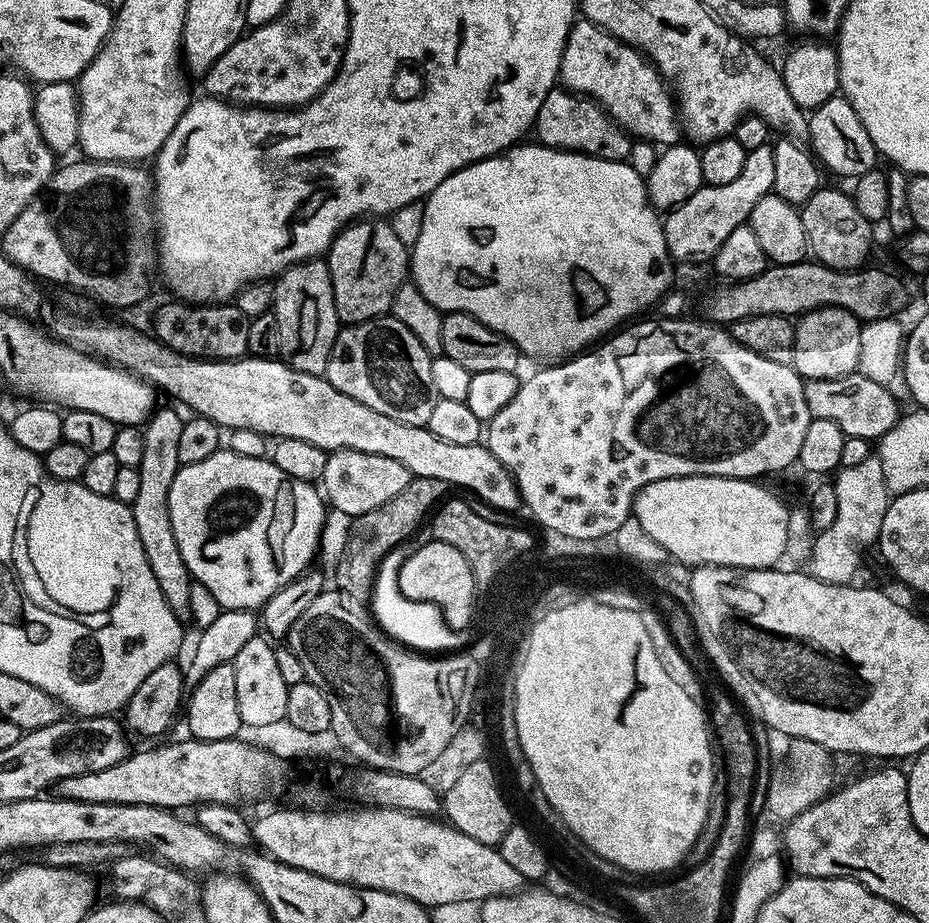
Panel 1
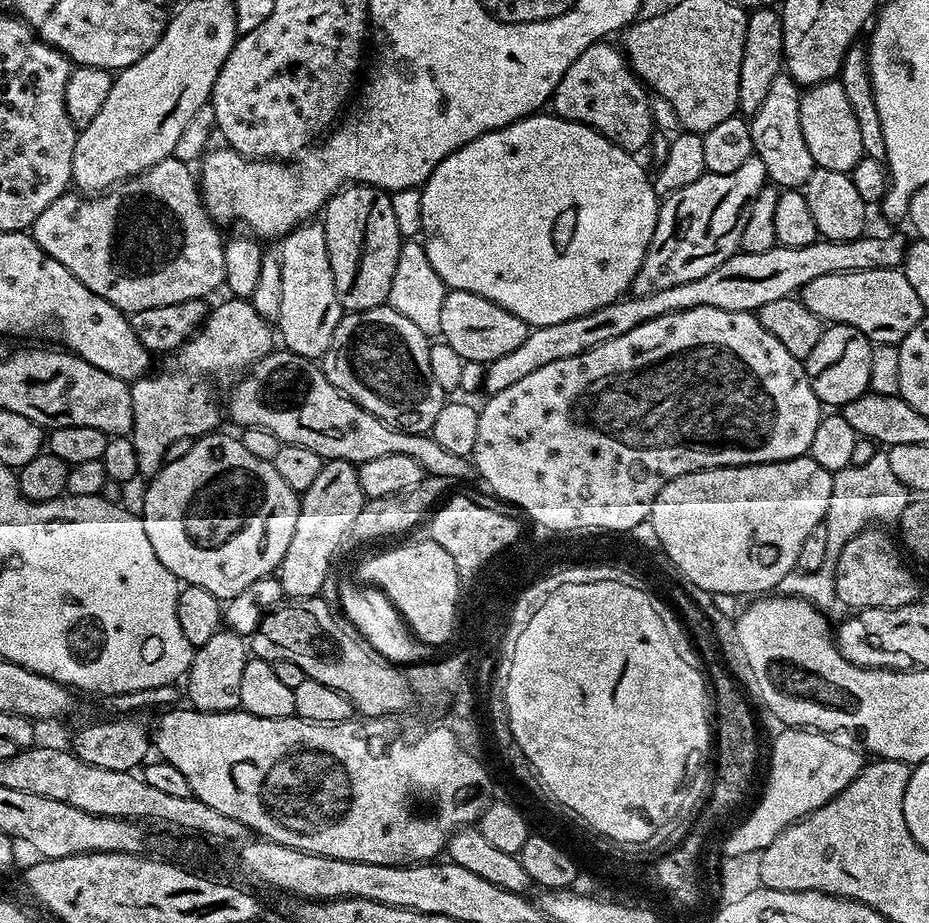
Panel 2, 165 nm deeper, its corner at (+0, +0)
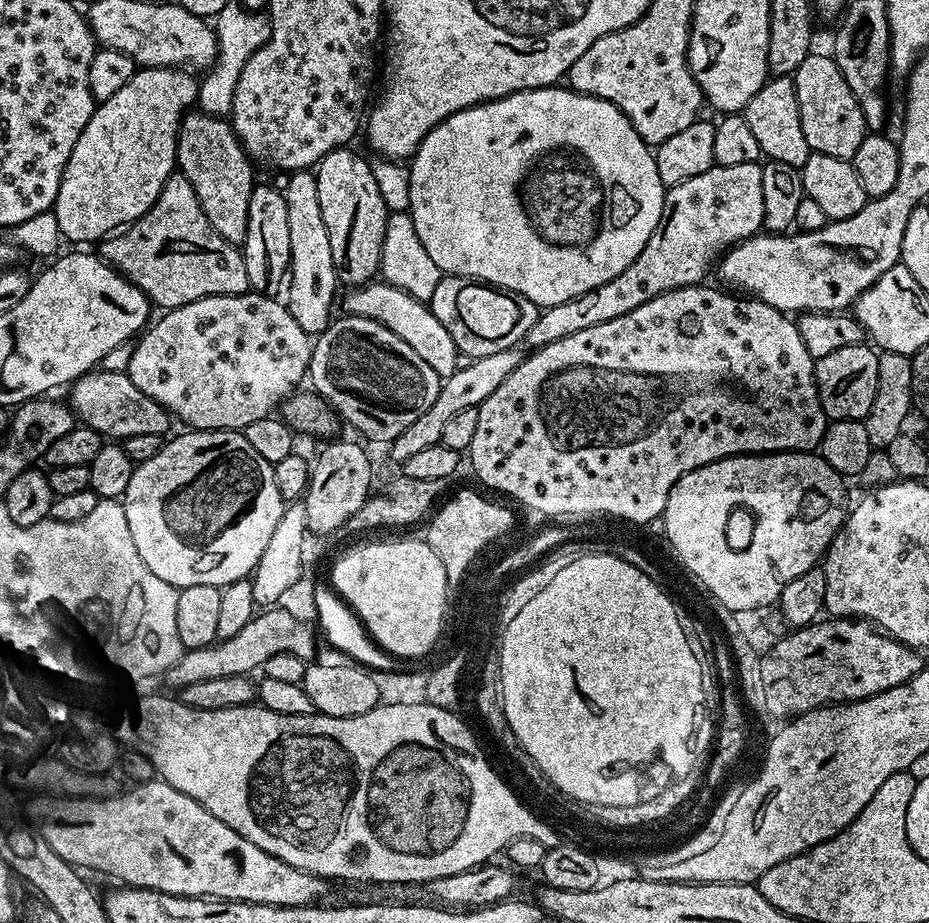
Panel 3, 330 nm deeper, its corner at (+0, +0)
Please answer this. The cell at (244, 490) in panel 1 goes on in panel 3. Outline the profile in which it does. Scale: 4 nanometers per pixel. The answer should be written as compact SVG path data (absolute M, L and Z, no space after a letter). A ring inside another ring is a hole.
M184 430L181 436L176 436L169 444L167 441L161 446L154 458L135 465L134 475L130 478L130 486L126 486L122 503L126 510L126 522L130 522L134 546L138 546L138 555L141 556L142 562L146 562L146 566L150 566L150 571L158 574L162 582L170 582L170 586L177 590L186 586L214 586L223 589L225 584L249 579L256 571L274 530L278 530L278 518L282 518L286 507L282 494L278 494L278 482L274 482L274 465L266 462L262 454L257 454L254 446L250 446L250 442L246 442L243 434L236 430Z

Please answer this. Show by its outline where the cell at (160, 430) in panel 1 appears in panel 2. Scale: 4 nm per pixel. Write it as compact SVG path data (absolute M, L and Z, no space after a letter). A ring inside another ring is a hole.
M227 298L217 308L213 307L204 322L200 331L192 336L181 348L167 357L168 368L161 372L153 371L151 374L141 376L138 380L131 381L132 405L134 406L134 422L130 439L134 446L134 454L138 454L138 470L140 476L151 478L160 473L166 461L164 455L172 443L178 442L178 438L191 436L199 438L205 434L212 434L217 431L222 420L222 404L216 401L216 392L212 389L212 383L216 376L228 376L231 372L243 374L252 365L259 362L263 356L273 351L272 336L274 340L274 328L269 321L254 310L254 306L244 298Z

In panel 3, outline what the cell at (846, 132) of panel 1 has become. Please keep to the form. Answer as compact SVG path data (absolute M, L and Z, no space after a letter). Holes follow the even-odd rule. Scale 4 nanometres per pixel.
M809 54L794 73L802 134L806 134L811 151L830 154L830 158L851 160L866 135L862 106L858 106L858 98L854 98L850 86L846 86L846 78L842 78L842 70L838 70L831 55L816 55Z

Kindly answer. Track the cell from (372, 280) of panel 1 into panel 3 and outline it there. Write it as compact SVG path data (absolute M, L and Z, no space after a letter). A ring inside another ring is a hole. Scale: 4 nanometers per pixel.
M348 146L336 148L320 159L314 171L318 182L318 206L322 206L322 222L326 222L326 234L330 234L330 254L334 258L337 281L341 285L349 284L347 287L355 290L377 279L389 210L386 202L382 202L382 193L374 182L371 163L367 159L364 161L352 150Z

